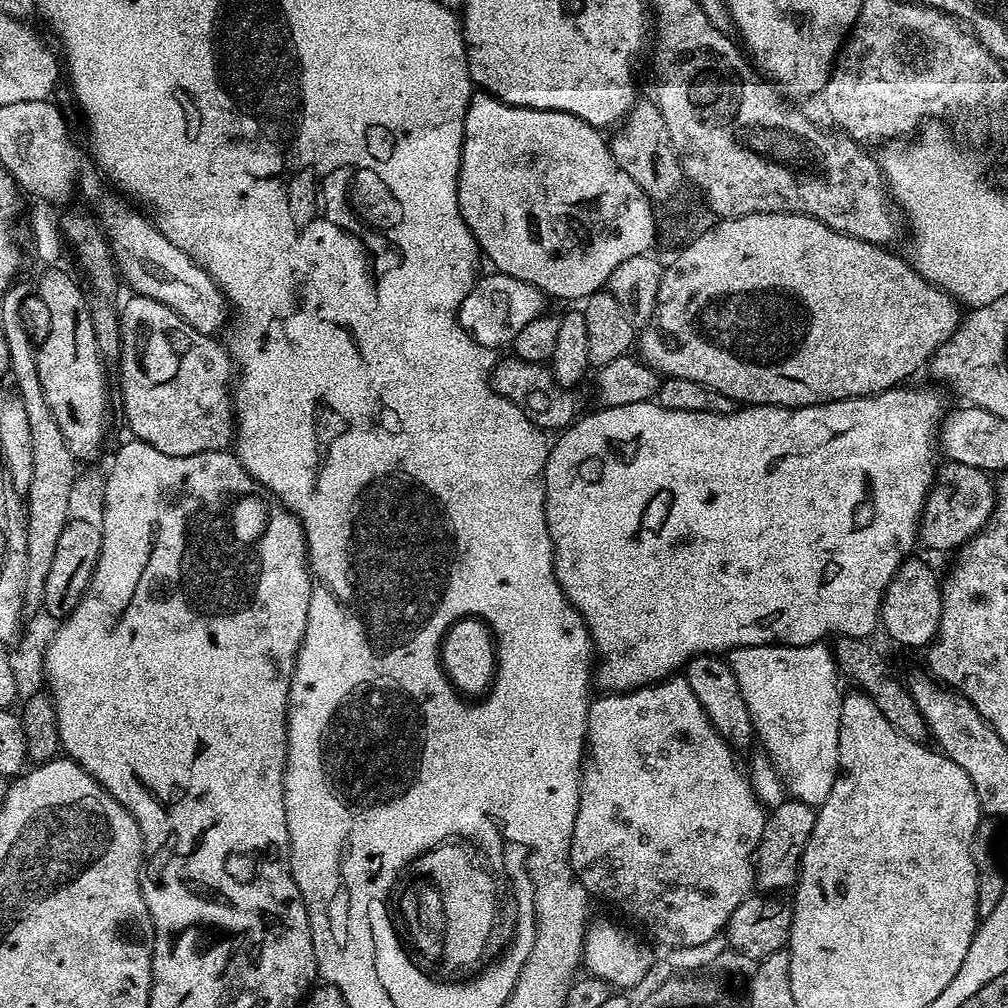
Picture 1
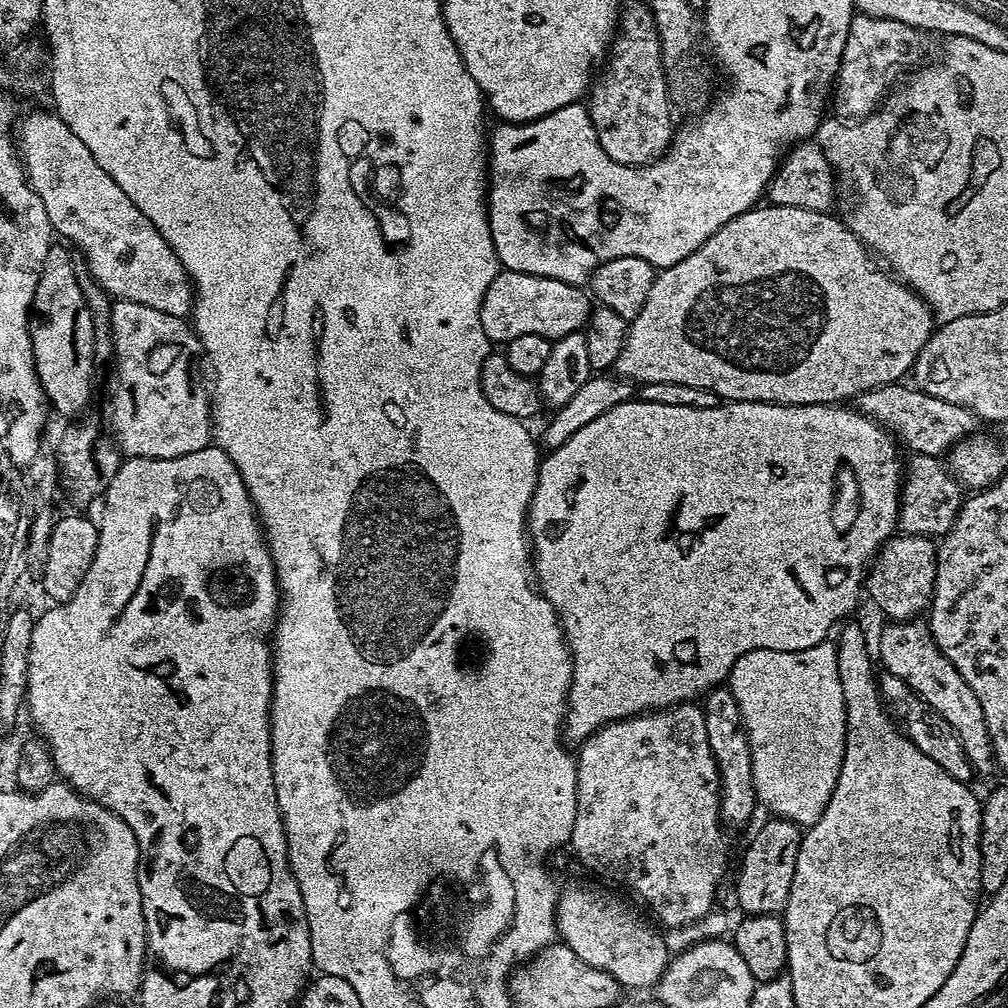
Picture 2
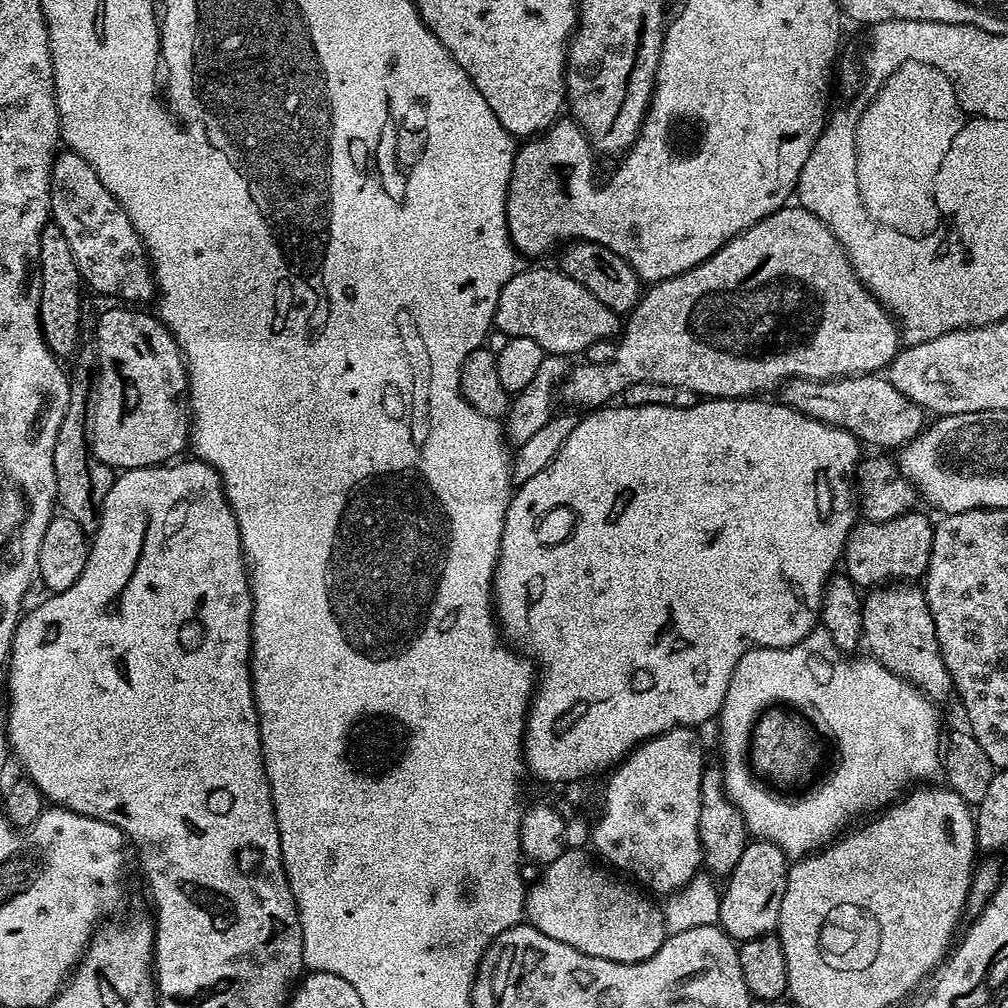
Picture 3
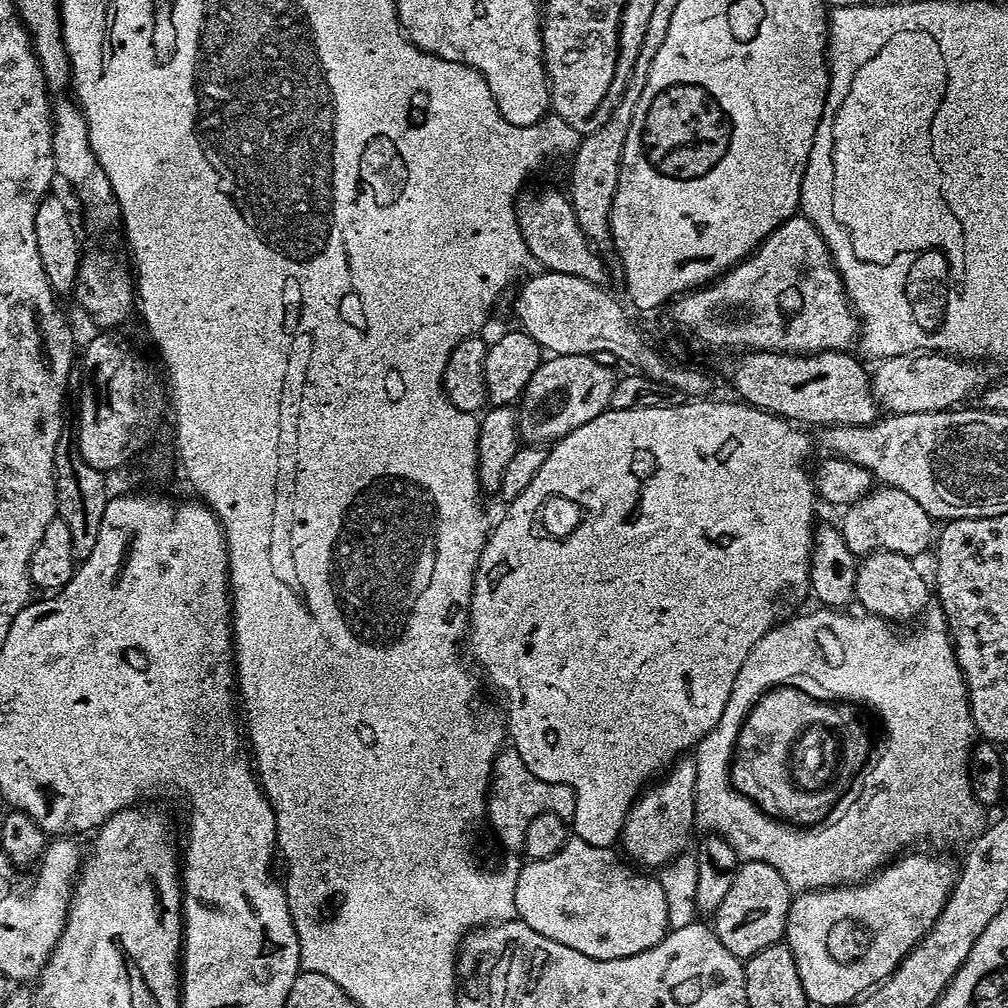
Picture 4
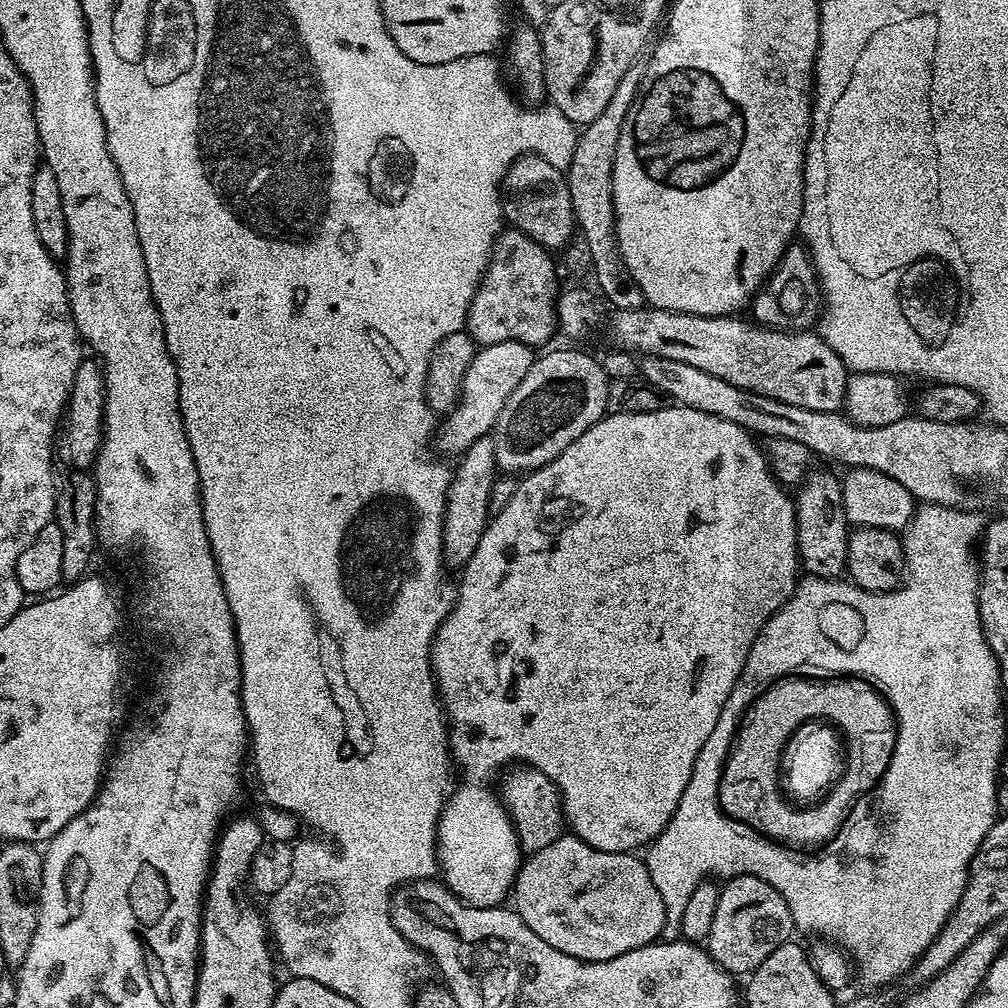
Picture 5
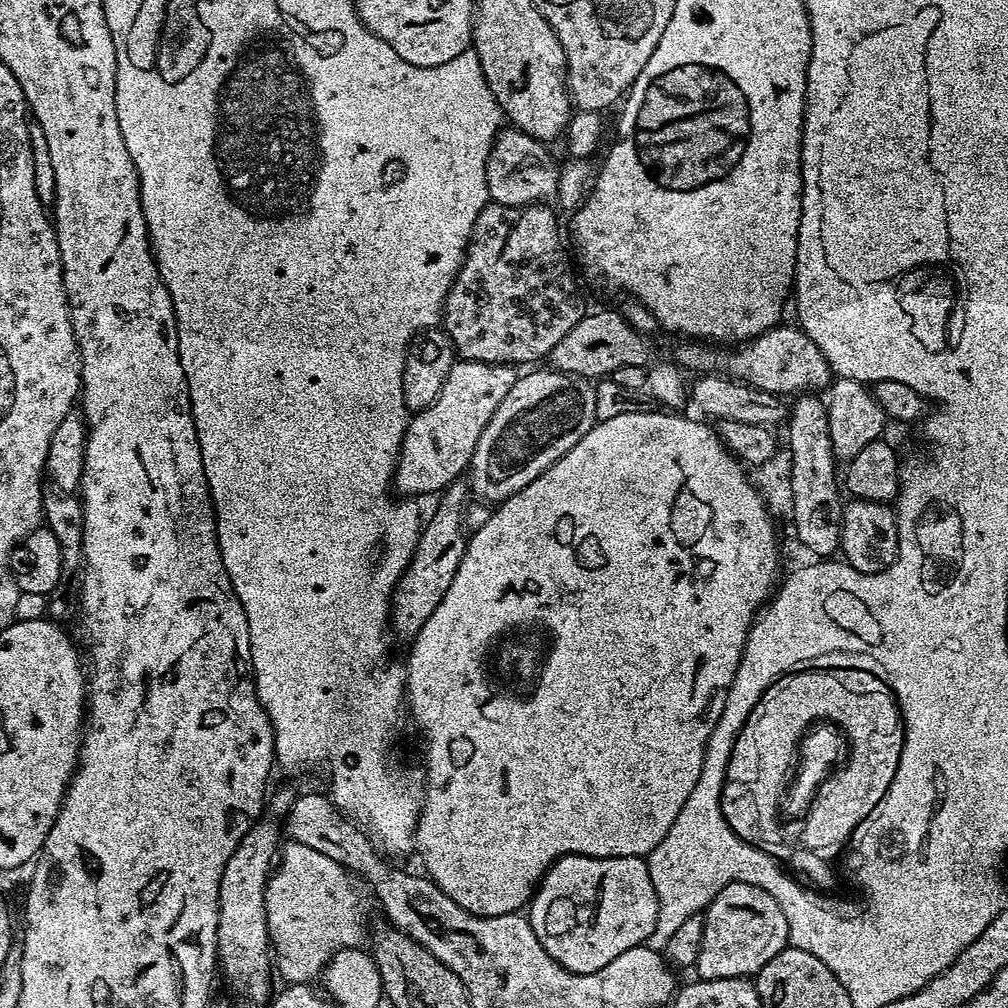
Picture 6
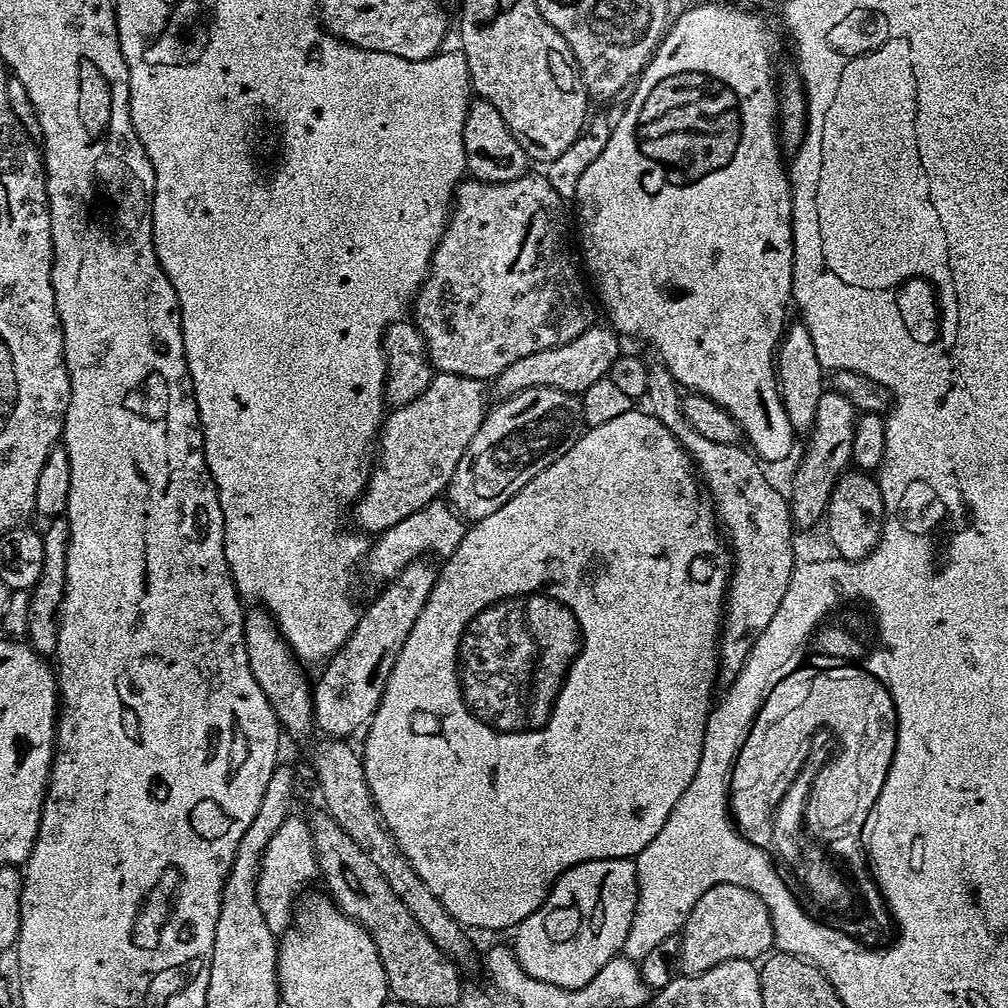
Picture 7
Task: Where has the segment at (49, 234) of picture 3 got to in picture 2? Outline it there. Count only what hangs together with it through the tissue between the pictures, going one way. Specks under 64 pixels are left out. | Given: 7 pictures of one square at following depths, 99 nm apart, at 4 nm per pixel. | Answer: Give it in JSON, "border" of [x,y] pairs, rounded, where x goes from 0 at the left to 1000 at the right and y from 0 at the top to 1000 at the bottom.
{"border":[[[53,240],[46,248],[46,260],[42,260],[42,272],[38,276],[30,307],[30,328],[36,370],[51,404],[55,408],[57,405],[66,415],[75,415],[82,410],[79,408],[91,393],[95,321],[91,318],[91,306],[79,287],[75,262],[70,253],[72,251],[60,240]]]}

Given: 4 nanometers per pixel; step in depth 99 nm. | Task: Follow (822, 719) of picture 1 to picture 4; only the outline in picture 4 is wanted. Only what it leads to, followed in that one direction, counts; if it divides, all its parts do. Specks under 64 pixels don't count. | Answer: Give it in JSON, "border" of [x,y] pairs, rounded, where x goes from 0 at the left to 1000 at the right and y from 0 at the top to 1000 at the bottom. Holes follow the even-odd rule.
{"border":[[[816,601],[809,605],[811,607],[795,606],[748,637],[744,649],[740,649],[740,657],[736,657],[732,665],[732,673],[728,673],[728,685],[724,685],[724,692],[720,696],[720,704],[716,704],[716,712],[712,712],[712,720],[697,730],[688,743],[690,817],[698,820],[699,826],[717,831],[735,854],[758,855],[772,863],[783,882],[790,887],[851,877],[898,843],[916,838],[913,837],[916,833],[926,833],[929,837],[938,833],[944,837],[955,829],[963,830],[969,824],[968,816],[974,807],[960,771],[960,754],[966,741],[960,682],[944,643],[940,617],[932,602],[922,602],[908,620],[910,623],[894,631],[885,624],[888,622],[882,616],[872,611],[859,609],[861,619],[837,619],[842,610],[840,606]],[[861,627],[871,627],[871,635],[861,635]],[[775,681],[790,683],[810,694],[818,694],[820,690],[845,690],[845,694],[852,694],[854,699],[869,698],[872,700],[871,713],[877,717],[878,734],[873,747],[870,750],[868,747],[857,759],[851,772],[845,774],[843,784],[839,784],[827,800],[823,815],[811,824],[790,821],[785,817],[775,819],[759,813],[745,798],[726,787],[722,770],[718,770],[718,762],[722,762],[722,742],[726,742],[728,732],[732,732],[736,716],[742,711],[747,697],[757,688]]]}

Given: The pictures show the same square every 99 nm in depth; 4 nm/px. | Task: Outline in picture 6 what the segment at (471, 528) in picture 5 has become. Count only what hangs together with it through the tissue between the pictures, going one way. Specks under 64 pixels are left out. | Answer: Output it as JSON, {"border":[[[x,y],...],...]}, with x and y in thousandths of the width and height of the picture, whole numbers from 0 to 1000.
{"border":[[[459,475],[451,476],[440,485],[436,496],[437,501],[418,523],[411,550],[389,586],[387,623],[402,633],[413,631],[415,625],[419,625],[423,613],[427,613],[427,609],[431,607],[431,601],[438,597],[446,577],[450,575],[454,558],[458,558],[458,550],[462,543],[460,505],[466,496],[465,481]]]}

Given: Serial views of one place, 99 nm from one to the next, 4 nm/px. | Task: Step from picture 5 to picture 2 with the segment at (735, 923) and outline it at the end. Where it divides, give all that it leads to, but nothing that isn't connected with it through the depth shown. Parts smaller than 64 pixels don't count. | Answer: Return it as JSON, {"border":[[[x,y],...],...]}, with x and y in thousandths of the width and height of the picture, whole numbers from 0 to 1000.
{"border":[[[763,812],[745,827],[746,834],[734,853],[734,866],[730,869],[730,893],[734,896],[735,906],[769,909],[777,906],[782,894],[784,875],[788,871],[788,855],[792,855],[796,821],[782,813]]]}

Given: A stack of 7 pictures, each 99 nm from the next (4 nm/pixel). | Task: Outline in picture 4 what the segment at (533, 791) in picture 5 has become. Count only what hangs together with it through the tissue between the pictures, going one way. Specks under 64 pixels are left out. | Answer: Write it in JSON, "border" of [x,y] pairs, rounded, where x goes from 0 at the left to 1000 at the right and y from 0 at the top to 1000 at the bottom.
{"border":[[[500,740],[493,746],[485,774],[484,795],[481,798],[483,816],[486,815],[493,831],[504,843],[517,844],[524,817],[532,810],[546,807],[558,814],[566,814],[569,808],[568,782],[561,777],[542,776],[530,769],[512,742]]]}

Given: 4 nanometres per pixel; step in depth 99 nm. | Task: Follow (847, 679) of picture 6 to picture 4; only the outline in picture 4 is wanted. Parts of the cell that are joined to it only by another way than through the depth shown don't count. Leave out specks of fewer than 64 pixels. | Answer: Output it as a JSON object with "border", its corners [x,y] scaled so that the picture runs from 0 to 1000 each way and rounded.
{"border":[[[775,681],[757,688],[747,697],[742,711],[734,721],[733,746],[730,746],[728,755],[730,778],[734,778],[734,782],[746,790],[746,794],[754,794],[762,806],[770,806],[770,810],[782,810],[785,818],[790,813],[810,813],[810,810],[815,809],[817,802],[821,802],[827,789],[823,783],[814,789],[792,788],[787,785],[787,770],[780,756],[779,742],[782,742],[782,734],[786,733],[786,726],[799,718],[801,713],[816,714],[835,724],[839,734],[839,764],[842,768],[852,767],[863,753],[861,726],[857,723],[859,718],[856,713],[845,714],[837,702],[821,702],[817,694],[810,694],[790,683]]]}

